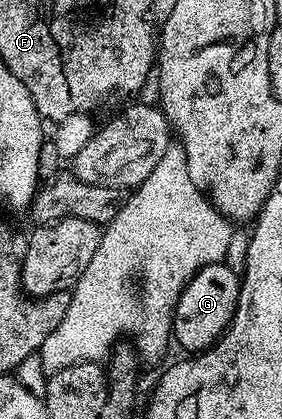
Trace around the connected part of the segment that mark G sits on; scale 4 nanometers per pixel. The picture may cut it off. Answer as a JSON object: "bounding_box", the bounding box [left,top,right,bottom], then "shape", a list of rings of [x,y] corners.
{"bounding_box":[171,262,241,354],"shape":[[[228,262],[207,264],[182,290],[172,315],[171,335],[185,348],[185,353],[199,354],[223,336],[236,313],[241,277]]]}

